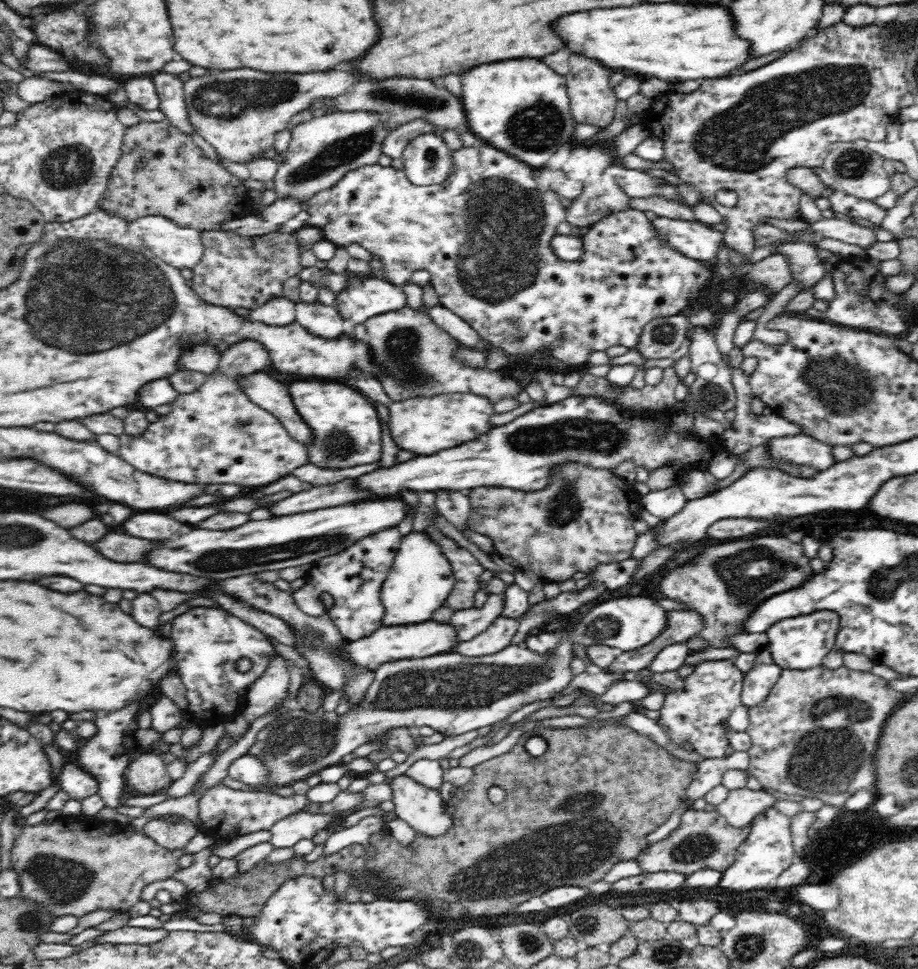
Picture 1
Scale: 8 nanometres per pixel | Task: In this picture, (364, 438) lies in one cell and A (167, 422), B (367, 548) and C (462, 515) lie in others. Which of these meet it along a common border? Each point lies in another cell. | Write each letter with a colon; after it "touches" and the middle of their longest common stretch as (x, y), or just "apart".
A: touches (306, 452)
B: apart
C: apart

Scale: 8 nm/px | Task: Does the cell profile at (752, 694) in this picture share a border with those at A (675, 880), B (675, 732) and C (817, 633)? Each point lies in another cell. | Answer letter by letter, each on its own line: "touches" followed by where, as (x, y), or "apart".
A: apart
B: touches (741, 689)
C: touches (773, 659)

